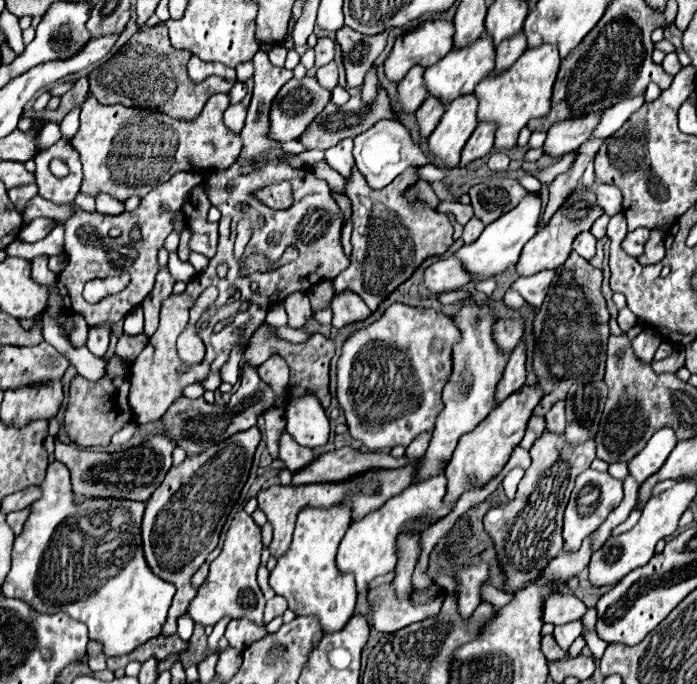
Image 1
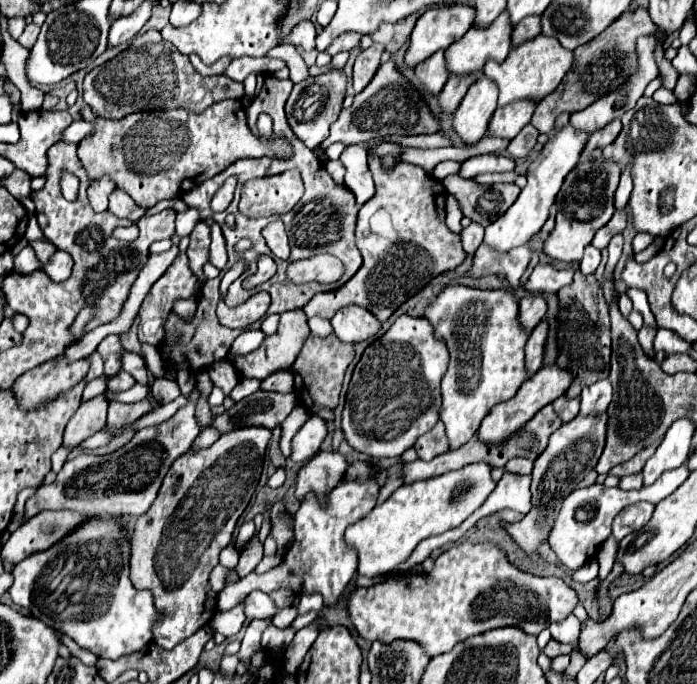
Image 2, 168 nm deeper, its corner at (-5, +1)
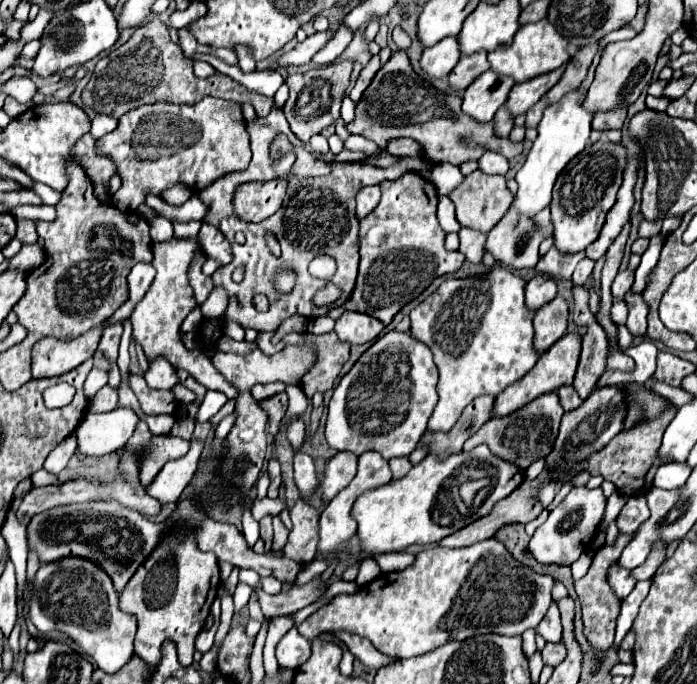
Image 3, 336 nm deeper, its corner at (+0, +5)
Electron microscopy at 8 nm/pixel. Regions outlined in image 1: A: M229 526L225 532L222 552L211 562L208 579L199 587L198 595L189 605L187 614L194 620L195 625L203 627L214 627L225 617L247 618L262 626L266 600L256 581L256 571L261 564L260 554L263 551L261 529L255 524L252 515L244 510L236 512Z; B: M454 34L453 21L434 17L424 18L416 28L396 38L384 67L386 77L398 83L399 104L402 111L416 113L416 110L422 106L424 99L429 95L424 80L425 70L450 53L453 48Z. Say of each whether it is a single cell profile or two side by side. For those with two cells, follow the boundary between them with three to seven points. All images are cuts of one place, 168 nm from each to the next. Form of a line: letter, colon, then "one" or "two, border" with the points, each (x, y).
A: one
B: two, border (426, 68), (423, 65), (414, 65), (398, 83)

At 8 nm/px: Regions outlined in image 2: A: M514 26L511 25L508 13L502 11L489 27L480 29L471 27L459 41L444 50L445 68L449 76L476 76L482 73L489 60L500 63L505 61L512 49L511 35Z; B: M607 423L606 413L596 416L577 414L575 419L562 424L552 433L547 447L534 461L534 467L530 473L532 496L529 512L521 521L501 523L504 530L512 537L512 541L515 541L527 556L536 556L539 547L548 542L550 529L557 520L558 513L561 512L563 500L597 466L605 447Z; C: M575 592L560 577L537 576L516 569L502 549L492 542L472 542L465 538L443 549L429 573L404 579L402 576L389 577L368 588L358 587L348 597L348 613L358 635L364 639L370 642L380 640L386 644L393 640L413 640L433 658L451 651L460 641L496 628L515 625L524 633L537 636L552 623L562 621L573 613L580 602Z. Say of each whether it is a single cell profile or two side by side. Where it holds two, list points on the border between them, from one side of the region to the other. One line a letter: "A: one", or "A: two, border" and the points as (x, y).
A: one
B: one
C: one

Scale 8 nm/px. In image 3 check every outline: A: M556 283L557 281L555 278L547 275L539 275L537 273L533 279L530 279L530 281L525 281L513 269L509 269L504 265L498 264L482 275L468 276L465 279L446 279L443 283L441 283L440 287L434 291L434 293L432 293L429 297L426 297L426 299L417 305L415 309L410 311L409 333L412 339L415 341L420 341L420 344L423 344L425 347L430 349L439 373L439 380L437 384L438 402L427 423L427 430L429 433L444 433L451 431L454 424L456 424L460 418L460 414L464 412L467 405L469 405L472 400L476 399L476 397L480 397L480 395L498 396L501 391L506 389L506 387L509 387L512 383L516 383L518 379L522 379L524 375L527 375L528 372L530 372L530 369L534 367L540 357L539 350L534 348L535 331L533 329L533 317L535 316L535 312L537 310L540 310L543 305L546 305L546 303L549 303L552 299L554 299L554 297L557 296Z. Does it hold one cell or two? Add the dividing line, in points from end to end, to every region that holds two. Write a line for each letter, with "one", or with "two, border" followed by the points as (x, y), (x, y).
A: two, border (527, 281), (524, 286), (524, 302), (535, 311)

